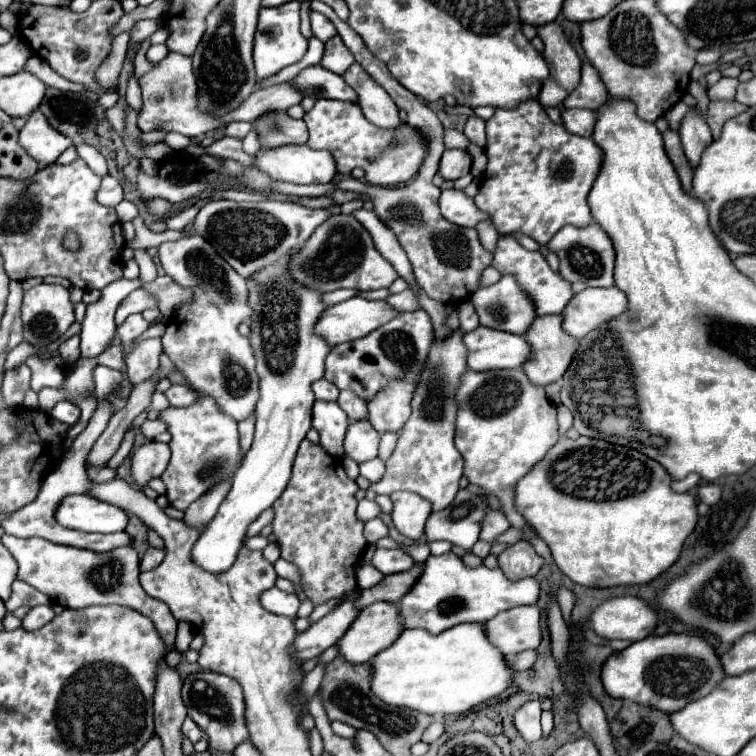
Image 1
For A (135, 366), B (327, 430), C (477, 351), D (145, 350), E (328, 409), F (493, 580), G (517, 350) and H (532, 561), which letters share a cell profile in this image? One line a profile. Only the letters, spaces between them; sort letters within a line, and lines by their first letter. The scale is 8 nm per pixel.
A D
B E
C G
F
H

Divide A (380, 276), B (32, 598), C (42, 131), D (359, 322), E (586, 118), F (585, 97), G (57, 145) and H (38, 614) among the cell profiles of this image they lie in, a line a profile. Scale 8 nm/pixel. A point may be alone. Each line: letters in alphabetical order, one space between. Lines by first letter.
A
B
C G
D
E
F
H

